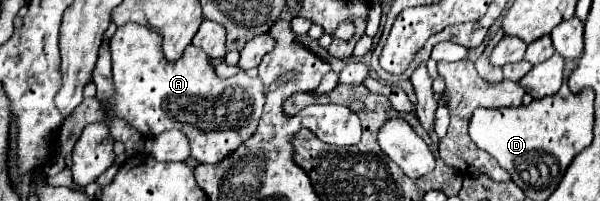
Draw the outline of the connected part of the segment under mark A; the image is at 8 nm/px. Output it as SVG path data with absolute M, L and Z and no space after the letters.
M127 23L117 27L111 39L113 57L113 95L107 99L113 119L123 119L127 125L137 129L143 137L157 137L169 129L179 129L187 135L191 145L191 157L199 163L215 163L227 157L237 145L241 145L257 129L263 111L263 85L257 77L249 77L245 71L229 79L221 79L215 73L211 57L195 45L189 45L181 59L167 61L163 57L163 37L153 29L139 23Z

